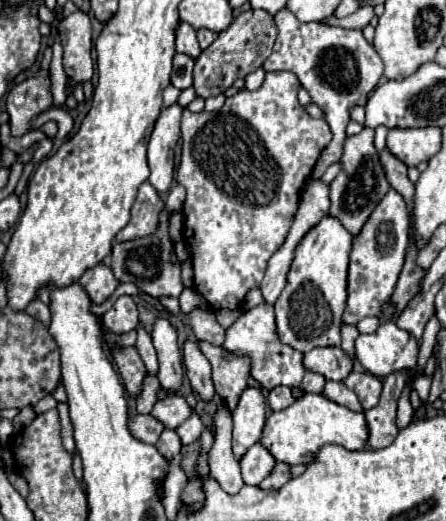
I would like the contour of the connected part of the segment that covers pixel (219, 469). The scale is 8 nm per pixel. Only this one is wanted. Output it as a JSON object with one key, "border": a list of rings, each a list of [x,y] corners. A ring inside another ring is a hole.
{"border":[[[220,399],[220,405],[214,413],[214,443],[208,451],[210,477],[220,483],[228,493],[240,491],[244,485],[240,475],[240,463],[232,453],[232,411],[226,405],[226,399]]]}

